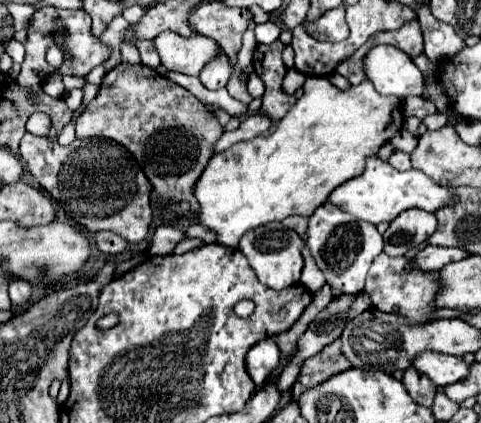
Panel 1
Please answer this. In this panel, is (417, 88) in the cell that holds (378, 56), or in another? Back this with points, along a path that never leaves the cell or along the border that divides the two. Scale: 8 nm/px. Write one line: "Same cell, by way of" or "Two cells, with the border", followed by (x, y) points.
Same cell, by way of (401, 74)

